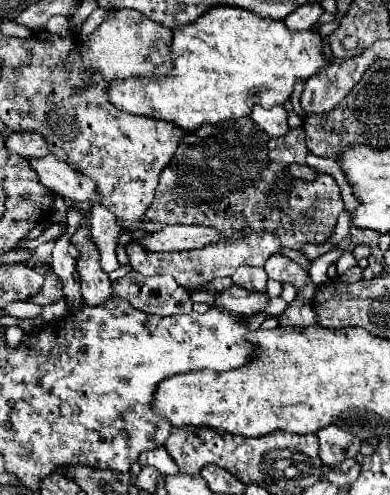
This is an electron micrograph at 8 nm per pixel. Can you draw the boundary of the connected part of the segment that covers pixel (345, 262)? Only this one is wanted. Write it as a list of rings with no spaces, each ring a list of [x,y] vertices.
[[[343,251],[343,255],[335,261],[335,265],[337,265],[337,273],[339,273],[339,275],[343,275],[349,267],[357,265],[357,259],[353,257],[353,253],[351,253],[351,251]]]

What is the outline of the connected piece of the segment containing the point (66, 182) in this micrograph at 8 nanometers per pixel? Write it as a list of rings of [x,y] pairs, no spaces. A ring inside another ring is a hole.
[[[49,153],[47,157],[29,157],[27,161],[31,169],[35,169],[39,183],[55,191],[57,195],[65,195],[75,201],[91,201],[91,203],[101,201],[95,189],[95,181],[71,169],[65,161],[59,161],[59,157]]]

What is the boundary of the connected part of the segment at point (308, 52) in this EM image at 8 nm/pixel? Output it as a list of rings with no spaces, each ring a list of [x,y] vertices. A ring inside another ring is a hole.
[[[217,5],[211,7],[203,17],[199,17],[195,25],[173,29],[173,41],[169,45],[173,69],[167,77],[115,79],[107,87],[107,93],[109,101],[119,111],[163,119],[183,131],[195,131],[201,123],[219,123],[227,119],[247,117],[253,105],[263,105],[265,109],[283,105],[291,97],[297,79],[307,79],[327,67],[327,61],[321,55],[321,45],[323,41],[315,31],[289,31],[283,21],[263,19],[245,9]]]

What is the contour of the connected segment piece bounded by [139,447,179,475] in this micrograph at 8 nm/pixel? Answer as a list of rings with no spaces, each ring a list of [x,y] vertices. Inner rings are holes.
[[[161,447],[161,449],[153,449],[153,451],[143,451],[139,455],[139,463],[141,465],[151,465],[155,469],[159,469],[163,475],[175,475],[179,473],[175,461],[171,461],[171,455]]]

